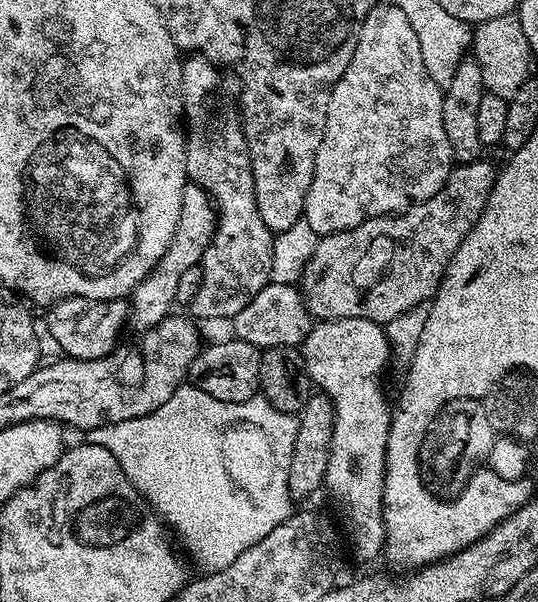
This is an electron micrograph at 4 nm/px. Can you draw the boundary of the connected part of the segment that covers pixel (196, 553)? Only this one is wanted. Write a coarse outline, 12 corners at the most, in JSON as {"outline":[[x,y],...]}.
{"outline":[[184,382],[85,436],[117,458],[204,573],[279,525],[293,446],[219,456],[227,420],[299,429],[261,394]]}

